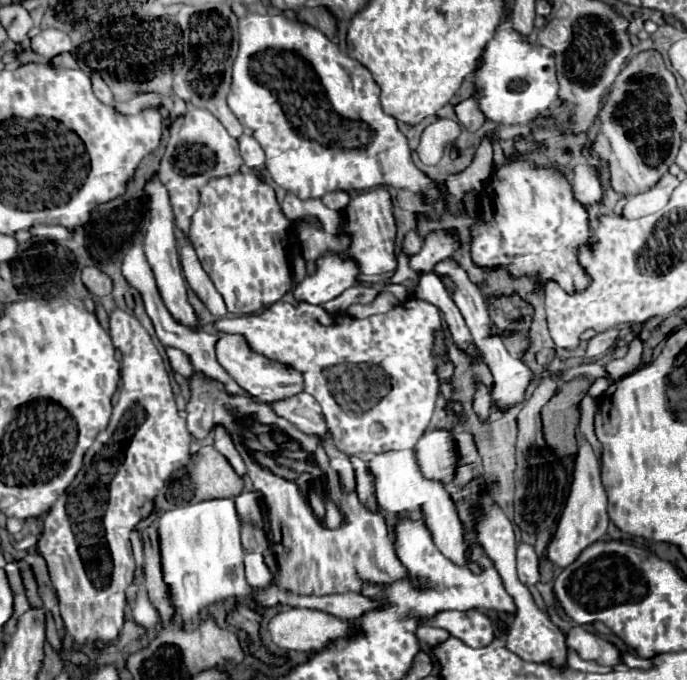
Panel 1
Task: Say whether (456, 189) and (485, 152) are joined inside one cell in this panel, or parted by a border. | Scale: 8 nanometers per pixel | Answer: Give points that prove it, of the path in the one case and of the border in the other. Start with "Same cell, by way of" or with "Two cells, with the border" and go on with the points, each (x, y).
Same cell, by way of (463, 178)

